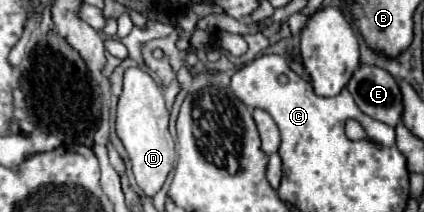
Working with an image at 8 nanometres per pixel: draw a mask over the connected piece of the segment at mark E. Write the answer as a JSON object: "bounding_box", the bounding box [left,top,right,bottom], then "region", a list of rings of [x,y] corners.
{"bounding_box":[348,66,404,128],"region":[[[360,66],[348,82],[356,106],[374,120],[380,120],[392,128],[402,118],[404,104],[398,80],[376,66]]]}

